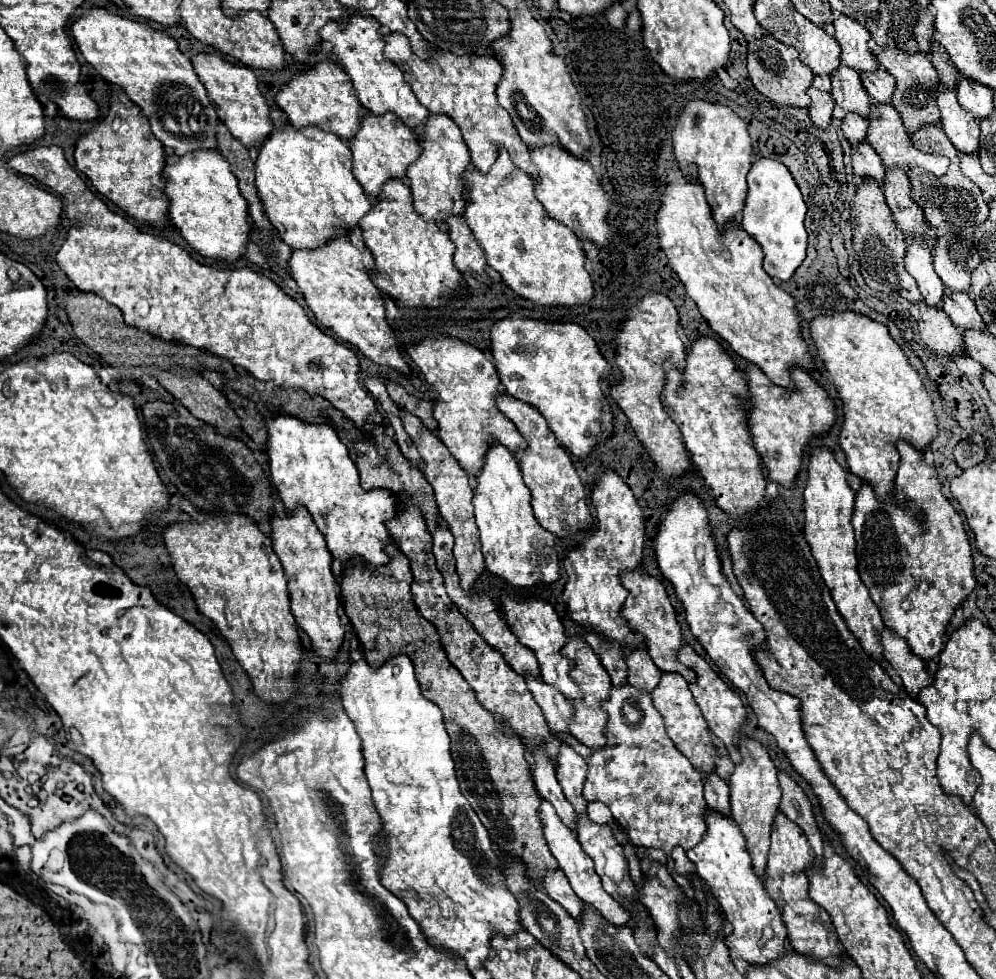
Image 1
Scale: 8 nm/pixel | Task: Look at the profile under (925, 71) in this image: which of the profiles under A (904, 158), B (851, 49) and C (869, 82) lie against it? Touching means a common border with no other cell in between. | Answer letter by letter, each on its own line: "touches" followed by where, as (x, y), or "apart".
A: touches (901, 117)
B: touches (873, 52)
C: touches (894, 80)

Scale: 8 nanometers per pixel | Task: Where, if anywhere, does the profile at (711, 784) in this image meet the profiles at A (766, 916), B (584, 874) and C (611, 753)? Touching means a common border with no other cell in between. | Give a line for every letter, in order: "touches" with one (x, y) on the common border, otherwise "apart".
A: touches (717, 812)
B: apart
C: touches (703, 792)

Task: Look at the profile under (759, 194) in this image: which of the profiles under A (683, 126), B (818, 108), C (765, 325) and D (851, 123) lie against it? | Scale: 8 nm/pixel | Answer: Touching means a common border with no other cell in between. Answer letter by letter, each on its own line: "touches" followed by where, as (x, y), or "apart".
A: touches (747, 184)
B: apart
C: touches (762, 252)
D: apart

